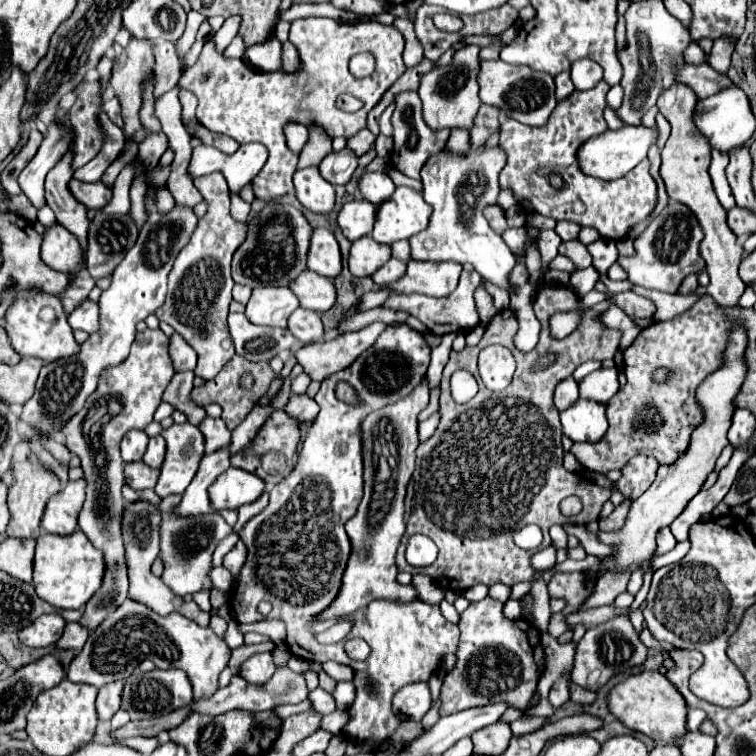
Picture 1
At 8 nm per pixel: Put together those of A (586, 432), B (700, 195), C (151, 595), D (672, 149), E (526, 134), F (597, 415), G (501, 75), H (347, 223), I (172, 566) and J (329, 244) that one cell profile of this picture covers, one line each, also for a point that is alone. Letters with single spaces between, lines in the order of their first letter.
A F
B D
C
E
G
H
I
J

